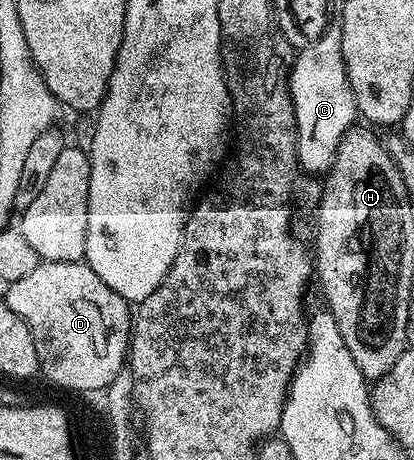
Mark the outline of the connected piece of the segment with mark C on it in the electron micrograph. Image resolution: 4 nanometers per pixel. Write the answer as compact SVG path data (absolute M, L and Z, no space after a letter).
M328 22L325 33L296 54L291 65L291 100L295 110L295 152L304 172L326 173L333 165L343 134L357 123L355 98L341 53L339 23Z

